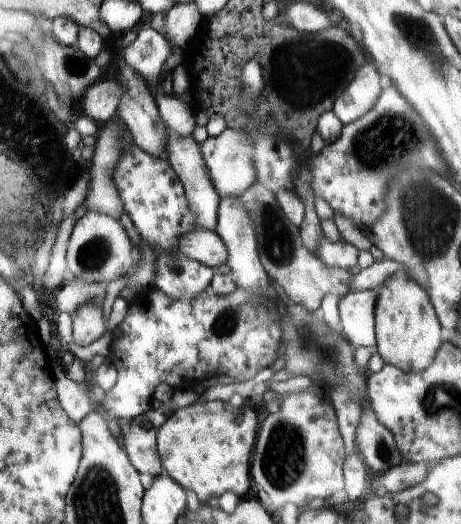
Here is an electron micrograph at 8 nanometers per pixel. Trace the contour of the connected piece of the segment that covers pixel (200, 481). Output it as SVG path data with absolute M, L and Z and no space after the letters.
M205 402L176 409L157 430L157 450L163 468L177 484L184 489L193 490L202 504L211 504L213 496L221 496L223 492L233 492L239 498L249 492L251 476L249 476L249 458L255 446L257 436L257 414L251 408L235 410L227 402Z

